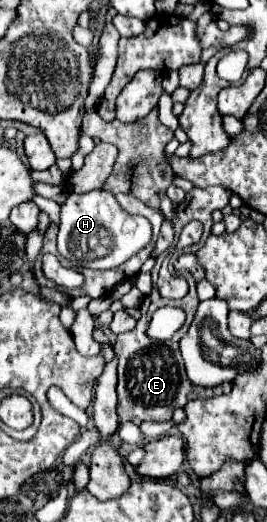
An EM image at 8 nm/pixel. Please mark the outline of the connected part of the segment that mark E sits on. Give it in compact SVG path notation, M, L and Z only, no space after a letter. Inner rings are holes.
M165 252L159 255L151 271L152 292L146 298L148 302L142 304L142 316L140 316L136 328L130 330L130 332L120 334L116 338L116 344L114 344L114 352L118 356L118 420L120 422L130 422L132 416L136 416L140 420L160 420L160 422L162 420L170 420L172 412L176 408L184 406L186 402L196 400L196 398L210 398L210 396L216 396L216 394L226 394L232 388L230 382L224 382L224 384L220 384L216 388L200 388L200 386L190 384L186 374L184 374L178 340L186 334L190 322L194 320L194 314L196 314L196 308L198 308L200 300L196 296L196 280L192 276L190 276L190 292L182 300L166 300L156 292L160 264L166 255ZM160 306L178 306L188 314L186 324L176 332L176 336L172 340L154 340L154 338L150 338L146 334L150 318L152 318L154 310L160 308Z

